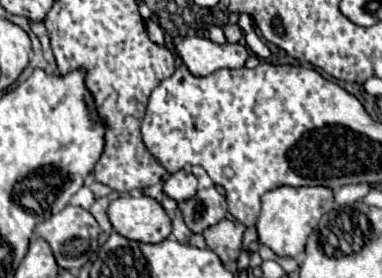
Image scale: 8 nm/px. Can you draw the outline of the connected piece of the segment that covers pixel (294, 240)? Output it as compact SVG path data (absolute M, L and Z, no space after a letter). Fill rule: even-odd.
M282 186L280 190L270 190L262 198L262 210L256 222L258 242L268 246L280 258L298 258L304 250L308 234L318 226L320 218L332 208L332 190L324 190L322 186L304 186L300 190Z

